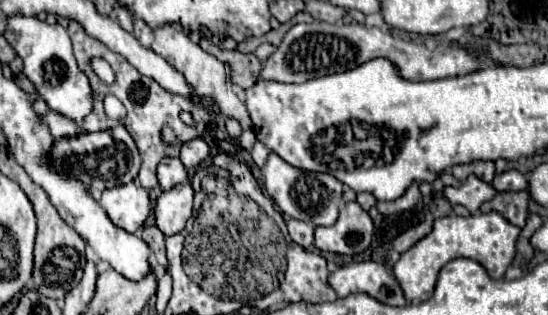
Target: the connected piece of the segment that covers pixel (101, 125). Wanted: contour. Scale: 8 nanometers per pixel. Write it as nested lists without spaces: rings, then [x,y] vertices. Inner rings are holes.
[[[70,20],[70,22],[68,22],[68,34],[70,34],[72,44],[74,44],[74,56],[76,56],[76,60],[78,60],[78,66],[80,66],[80,70],[88,76],[90,86],[92,86],[92,92],[94,92],[94,110],[92,110],[92,114],[88,114],[88,116],[84,118],[84,124],[82,124],[84,130],[86,130],[86,132],[98,132],[98,130],[108,130],[108,128],[112,128],[112,126],[116,124],[116,122],[110,120],[110,118],[106,116],[106,112],[104,112],[104,98],[106,98],[108,94],[114,94],[114,96],[126,106],[126,110],[128,110],[128,116],[122,118],[120,122],[122,122],[124,128],[130,132],[130,136],[134,138],[136,146],[138,146],[138,150],[140,150],[140,156],[142,156],[142,168],[140,168],[140,176],[138,176],[138,178],[140,178],[140,184],[142,184],[144,188],[154,188],[154,186],[158,186],[158,180],[156,180],[156,166],[158,166],[160,158],[164,158],[164,156],[168,156],[168,154],[170,154],[170,156],[178,156],[178,150],[180,150],[180,146],[182,146],[184,142],[188,142],[190,138],[202,136],[202,134],[204,134],[204,126],[212,122],[210,114],[208,114],[206,110],[202,110],[202,108],[196,108],[196,106],[194,106],[188,98],[184,98],[184,96],[168,94],[168,90],[164,90],[156,80],[142,76],[126,58],[120,58],[120,54],[116,54],[114,50],[108,50],[108,46],[104,46],[102,42],[96,42],[96,38],[84,34],[84,28],[80,26],[80,22],[72,22],[72,20]],[[92,56],[104,58],[104,60],[110,62],[110,66],[114,68],[114,72],[116,72],[116,82],[114,82],[112,86],[102,84],[102,82],[98,80],[98,76],[92,72],[90,62],[88,62]],[[182,110],[192,112],[192,116],[194,116],[194,120],[196,120],[196,126],[188,126],[188,124],[184,124],[184,122],[180,120],[178,114],[180,114]],[[164,126],[170,126],[170,128],[174,130],[174,134],[176,134],[174,144],[166,144],[166,142],[162,140],[162,128],[164,128]]]

